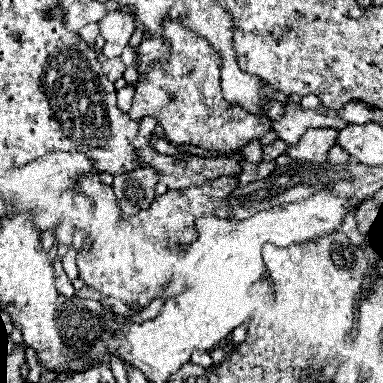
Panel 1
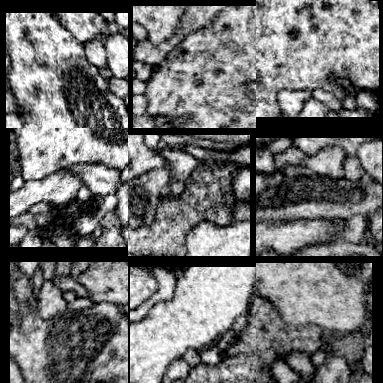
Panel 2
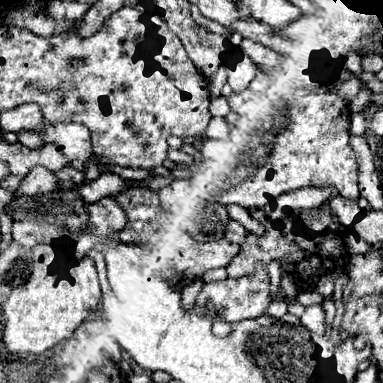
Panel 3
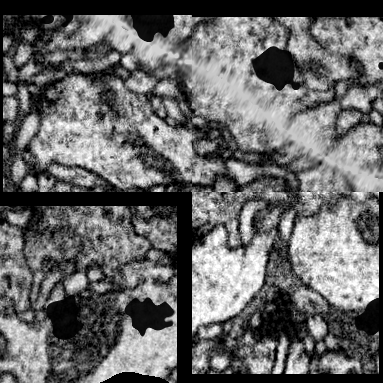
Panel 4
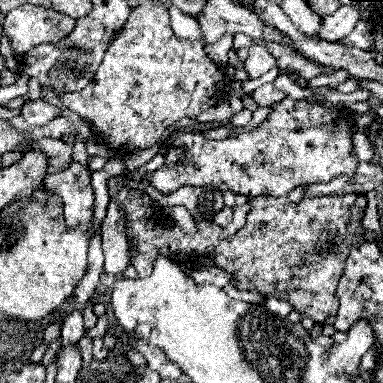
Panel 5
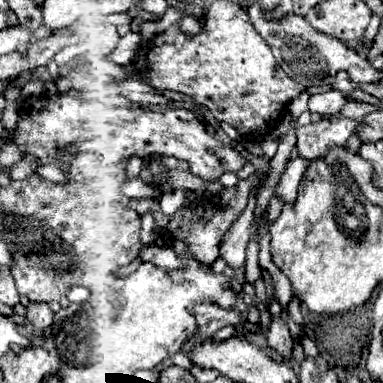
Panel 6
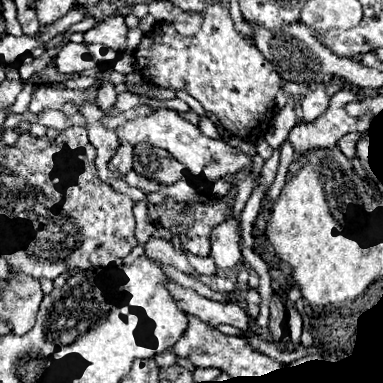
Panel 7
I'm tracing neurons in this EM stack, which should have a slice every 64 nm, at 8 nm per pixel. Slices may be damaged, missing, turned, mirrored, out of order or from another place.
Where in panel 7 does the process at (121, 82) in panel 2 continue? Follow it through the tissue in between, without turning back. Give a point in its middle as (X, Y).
(74, 59)

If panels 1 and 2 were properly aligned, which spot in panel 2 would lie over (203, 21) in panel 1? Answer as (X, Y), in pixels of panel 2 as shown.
(219, 44)

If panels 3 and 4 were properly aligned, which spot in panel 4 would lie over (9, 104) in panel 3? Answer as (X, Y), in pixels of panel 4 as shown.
(365, 85)

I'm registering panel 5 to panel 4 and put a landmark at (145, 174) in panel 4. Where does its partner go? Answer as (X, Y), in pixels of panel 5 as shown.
(247, 185)

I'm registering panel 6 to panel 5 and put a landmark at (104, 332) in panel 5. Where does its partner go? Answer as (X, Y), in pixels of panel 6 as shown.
(246, 317)

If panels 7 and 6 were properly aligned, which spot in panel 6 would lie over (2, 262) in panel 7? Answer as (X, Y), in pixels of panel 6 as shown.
(10, 286)

